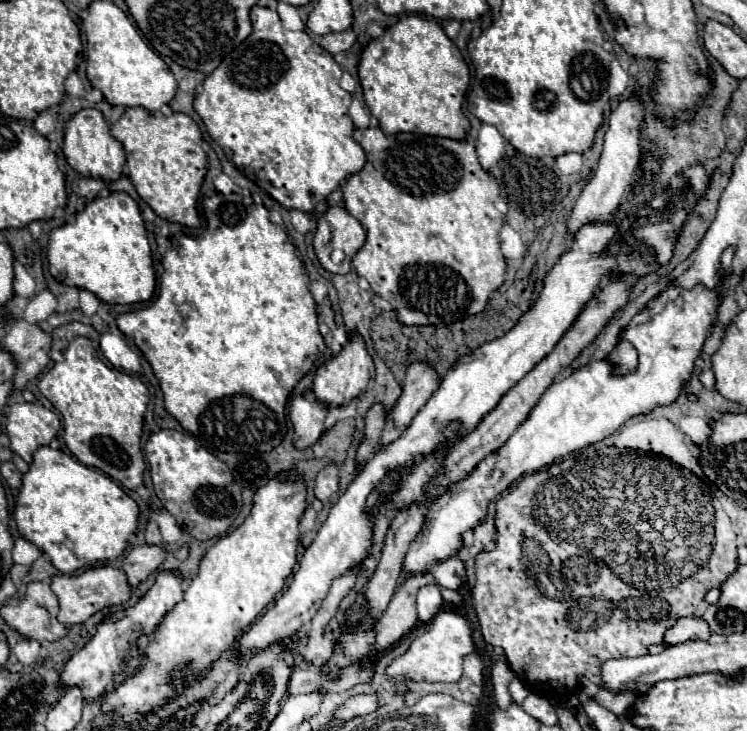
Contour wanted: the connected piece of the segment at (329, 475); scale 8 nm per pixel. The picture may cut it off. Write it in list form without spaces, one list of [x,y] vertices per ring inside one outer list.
[[[334,463],[326,465],[318,477],[316,477],[316,487],[314,487],[314,493],[316,497],[326,503],[334,493],[338,491],[338,467]]]

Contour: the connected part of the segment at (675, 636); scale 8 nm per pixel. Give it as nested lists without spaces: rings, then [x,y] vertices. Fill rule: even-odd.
[[[682,617],[674,627],[670,627],[670,631],[666,631],[662,643],[678,645],[678,643],[686,643],[694,639],[708,639],[708,637],[710,637],[710,629],[706,621],[702,621],[700,617]]]

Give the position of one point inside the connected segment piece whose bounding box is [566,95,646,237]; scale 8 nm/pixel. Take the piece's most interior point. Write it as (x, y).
(614, 175)

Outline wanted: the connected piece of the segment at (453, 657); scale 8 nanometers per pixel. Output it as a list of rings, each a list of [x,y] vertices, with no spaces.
[[[442,611],[432,619],[428,631],[424,635],[416,637],[410,643],[410,647],[406,649],[406,653],[396,657],[386,667],[386,677],[394,683],[402,683],[402,681],[456,683],[462,677],[462,659],[472,651],[474,651],[474,643],[472,643],[470,623],[458,613]]]

